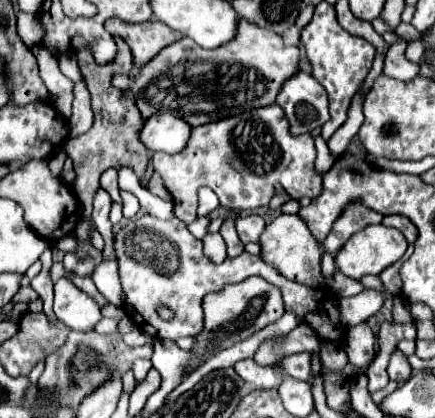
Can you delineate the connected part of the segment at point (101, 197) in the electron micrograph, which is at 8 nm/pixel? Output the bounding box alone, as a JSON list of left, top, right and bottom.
[91,187,113,259]

